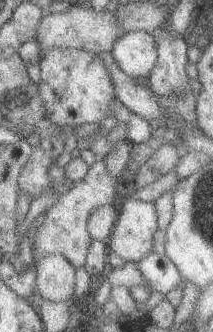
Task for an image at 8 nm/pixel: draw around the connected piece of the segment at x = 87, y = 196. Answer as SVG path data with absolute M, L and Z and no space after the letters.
M97 159L88 167L87 173L81 181L56 199L51 207L44 213L44 221L36 228L34 241L32 241L32 262L42 259L42 255L62 255L72 267L83 267L91 238L85 229L86 221L95 208L112 204L116 190L116 179L106 172L102 159Z

